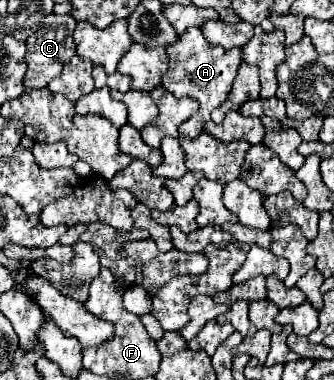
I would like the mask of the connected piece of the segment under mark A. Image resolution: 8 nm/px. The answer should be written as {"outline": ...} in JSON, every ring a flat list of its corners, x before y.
{"outline":[[191,27,181,35,181,39,175,45,167,47,169,55,169,69,163,77,163,85,169,87,175,95,191,95,201,103,201,111,181,123,179,135,185,135,189,139,195,139,203,131,203,123,211,119,211,111,219,107,219,103,225,103,231,83,237,75,237,67,241,65,241,49,223,49,223,47,211,47,203,39,203,33,199,27]]}

